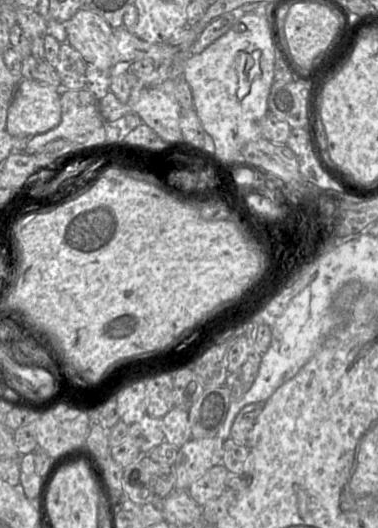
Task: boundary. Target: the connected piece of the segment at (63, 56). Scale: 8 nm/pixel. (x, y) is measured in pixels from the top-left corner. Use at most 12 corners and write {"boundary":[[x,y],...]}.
{"boundary":[[61,43],[56,71],[61,88],[86,86],[87,62]]}

